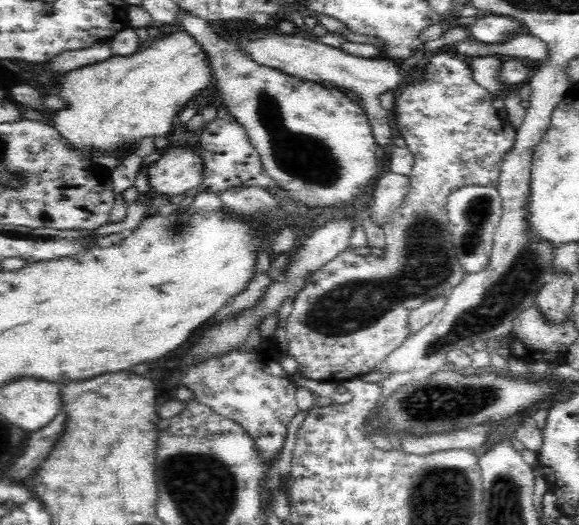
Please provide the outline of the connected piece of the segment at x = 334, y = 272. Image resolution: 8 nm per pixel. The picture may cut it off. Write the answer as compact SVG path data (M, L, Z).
M444 47L441 51L437 50L428 62L423 67L423 81L415 81L397 92L394 112L397 132L405 140L415 162L408 175L411 188L395 209L391 221L382 225L386 239L383 256L357 255L343 249L343 253L309 275L305 287L293 302L293 310L284 326L287 355L297 360L297 373L305 378L335 386L371 372L411 335L408 330L410 313L433 297L446 297L468 275L453 251L449 216L445 208L447 196L464 185L496 186L500 163L515 143L516 130L508 119L498 115L491 94L473 80L468 58L451 53Z

